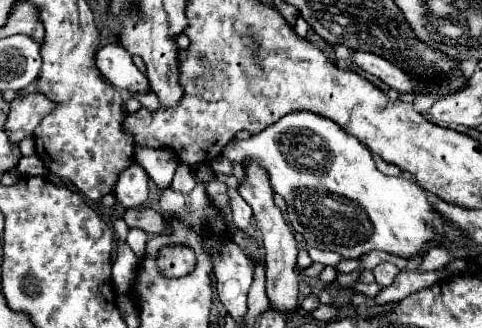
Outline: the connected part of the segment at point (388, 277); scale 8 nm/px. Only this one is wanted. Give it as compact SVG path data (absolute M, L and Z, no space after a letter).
M379 263L373 269L373 275L375 275L375 281L379 283L379 287L387 287L389 283L393 283L397 273L399 273L399 269L393 263Z

